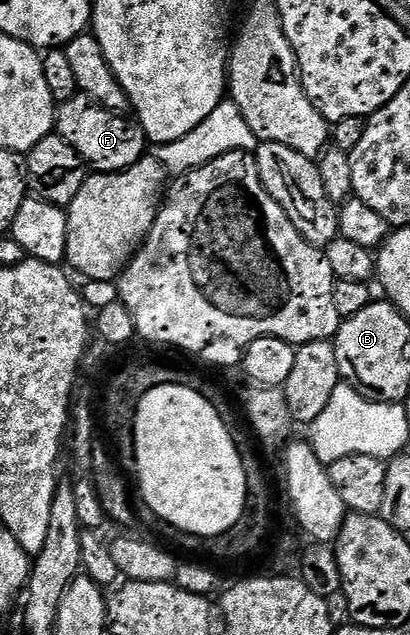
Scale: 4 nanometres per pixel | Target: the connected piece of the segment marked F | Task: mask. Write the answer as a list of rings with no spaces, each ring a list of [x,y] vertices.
[[[82,92],[58,107],[57,132],[65,141],[73,144],[73,148],[77,148],[92,171],[101,174],[116,174],[118,170],[127,170],[141,161],[149,150],[149,139],[138,121],[107,110]]]

